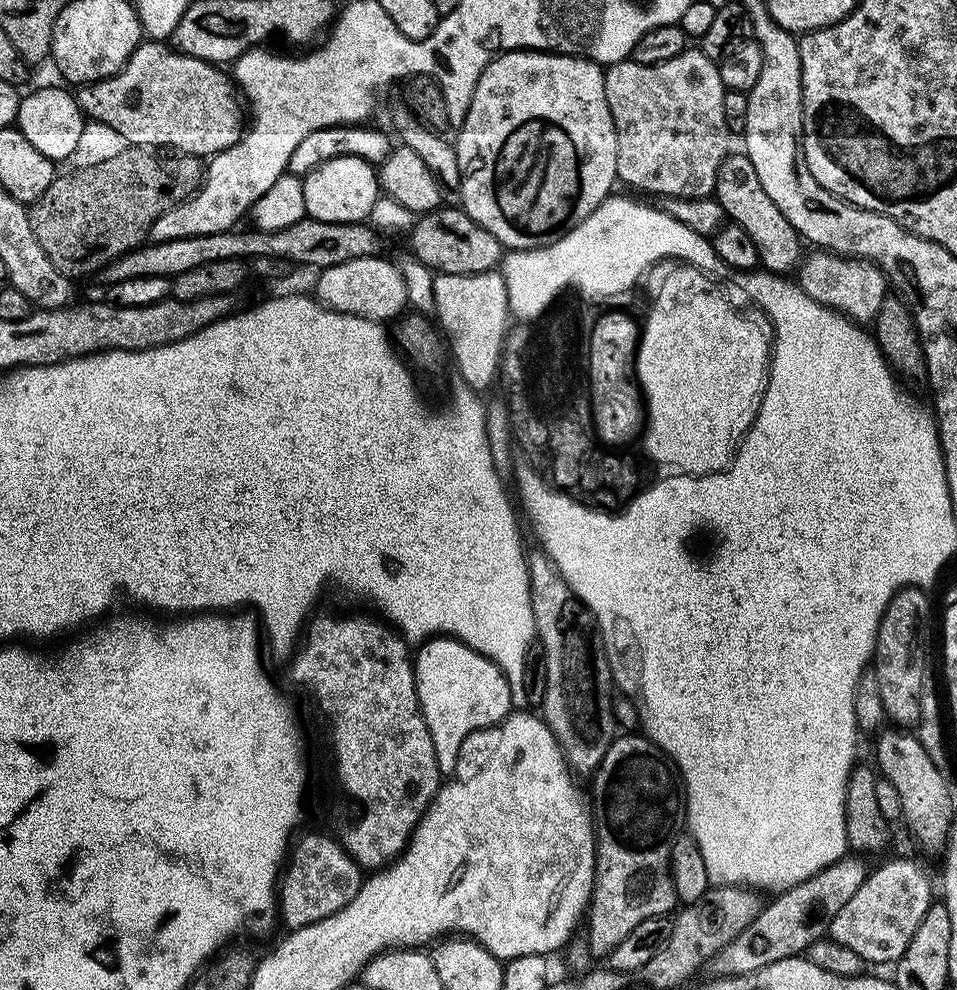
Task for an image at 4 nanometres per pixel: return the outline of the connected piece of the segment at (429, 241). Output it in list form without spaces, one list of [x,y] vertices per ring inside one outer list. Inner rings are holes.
[[[441,209],[427,213],[424,217],[424,262],[442,274],[462,274],[472,276],[497,269],[504,257],[503,244],[488,230],[478,226],[463,209]]]

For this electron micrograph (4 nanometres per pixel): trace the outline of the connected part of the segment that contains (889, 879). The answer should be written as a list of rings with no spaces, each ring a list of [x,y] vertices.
[[[888,860],[881,868],[873,867],[869,871],[850,902],[834,915],[830,938],[854,950],[869,965],[895,965],[906,954],[914,930],[926,918],[926,910],[932,903],[932,880],[918,861]]]

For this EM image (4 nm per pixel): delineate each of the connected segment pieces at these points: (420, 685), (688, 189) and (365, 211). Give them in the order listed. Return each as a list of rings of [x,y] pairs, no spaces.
[[[437,635],[419,645],[414,656],[414,667],[416,693],[434,742],[436,765],[441,773],[448,774],[455,770],[460,747],[471,732],[480,732],[491,724],[492,727],[499,725],[513,711],[508,679],[490,658],[450,636]]]
[[[685,50],[667,62],[657,64],[639,64],[629,58],[604,68],[604,85],[618,138],[616,175],[619,183],[659,198],[697,200],[712,196],[718,170],[730,154],[730,135],[723,110],[726,89],[720,77],[719,63],[706,58],[706,54],[699,50]]]
[[[343,156],[322,162],[309,176],[303,177],[305,192],[305,210],[309,217],[330,223],[358,223],[369,219],[377,197],[381,195],[382,185],[378,172],[373,165],[366,163],[357,156]]]

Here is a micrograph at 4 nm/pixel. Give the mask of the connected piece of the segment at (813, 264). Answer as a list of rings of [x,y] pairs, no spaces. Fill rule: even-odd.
[[[812,250],[809,256],[807,253],[803,257],[799,272],[799,286],[806,294],[810,294],[810,298],[814,298],[814,302],[832,308],[857,322],[875,321],[879,308],[890,292],[887,282],[884,281],[885,269],[870,260],[841,258],[823,250]]]

